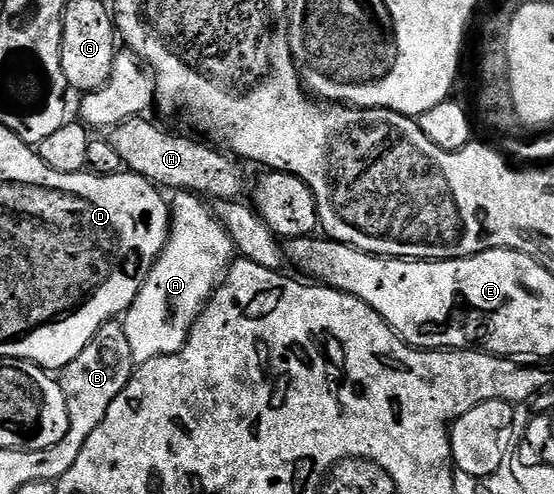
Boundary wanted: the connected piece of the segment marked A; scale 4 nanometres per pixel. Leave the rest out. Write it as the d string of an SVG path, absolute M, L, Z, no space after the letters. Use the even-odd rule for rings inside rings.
M179 191L172 198L167 245L123 316L131 357L137 365L183 349L193 322L201 315L235 259L235 248L227 229L223 229L202 196Z

